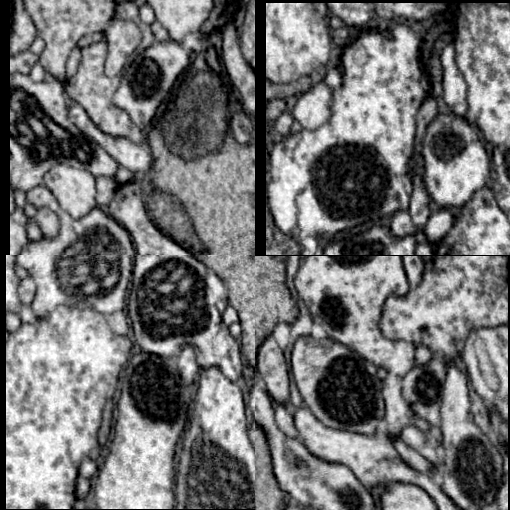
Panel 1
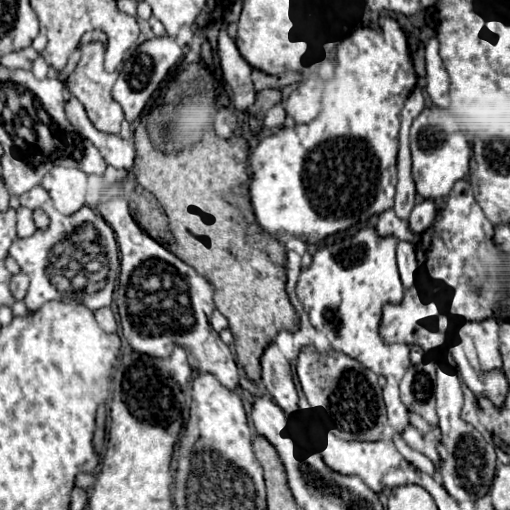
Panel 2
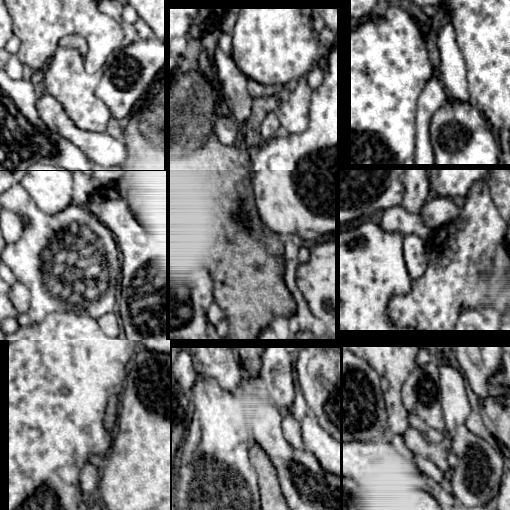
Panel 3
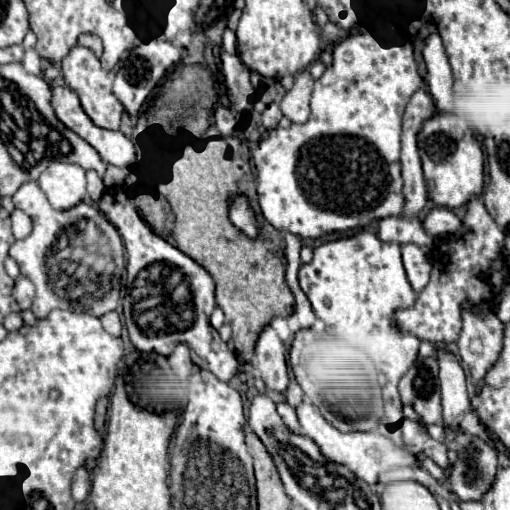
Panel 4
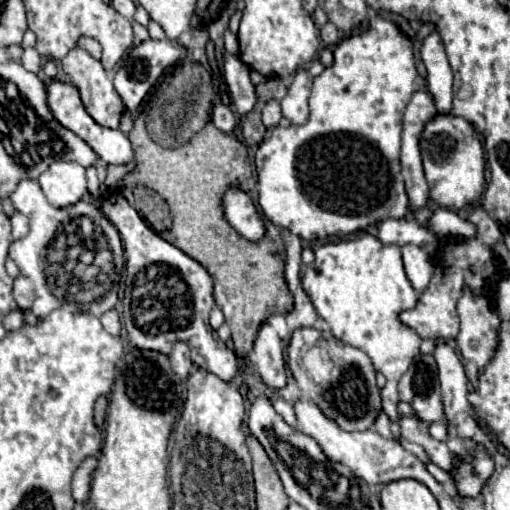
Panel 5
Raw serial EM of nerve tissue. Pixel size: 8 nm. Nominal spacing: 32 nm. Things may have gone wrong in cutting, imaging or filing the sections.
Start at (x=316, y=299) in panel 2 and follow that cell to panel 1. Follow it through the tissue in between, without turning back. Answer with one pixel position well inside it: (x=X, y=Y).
(x=345, y=279)

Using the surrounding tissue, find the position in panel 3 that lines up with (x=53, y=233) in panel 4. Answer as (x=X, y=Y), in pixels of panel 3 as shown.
(x=42, y=235)

